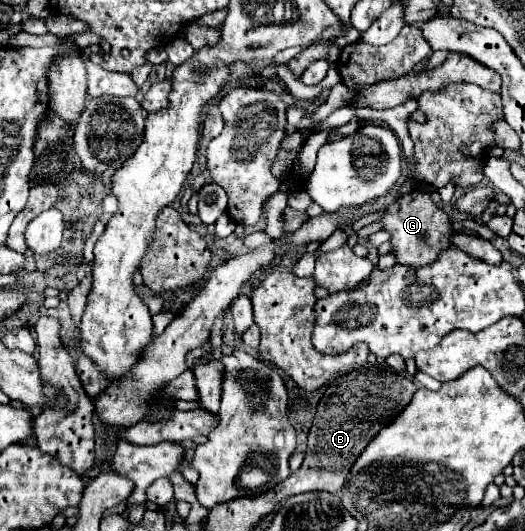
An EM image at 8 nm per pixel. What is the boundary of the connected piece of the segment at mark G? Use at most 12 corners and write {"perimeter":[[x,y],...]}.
{"perimeter":[[425,191],[391,203],[381,223],[397,261],[433,263],[455,231]]}

